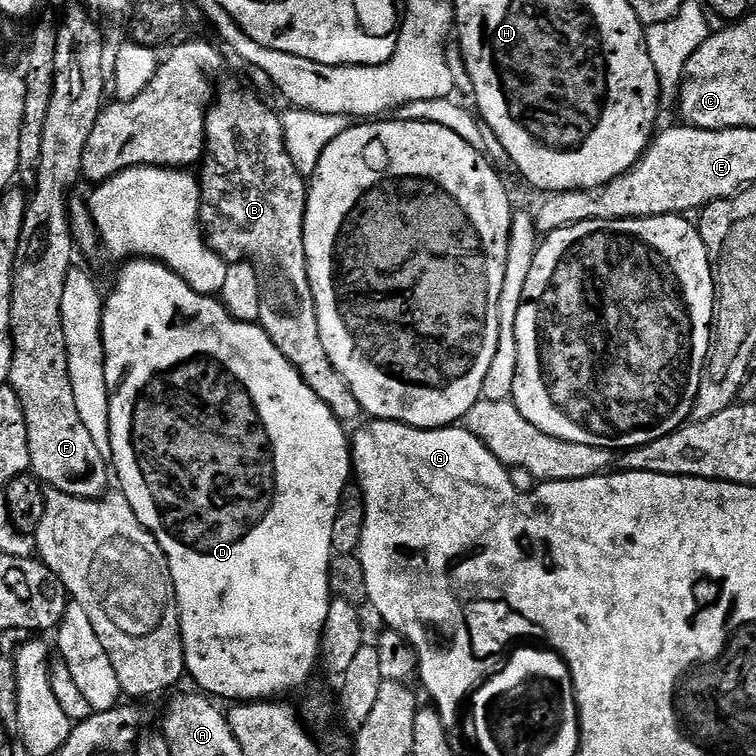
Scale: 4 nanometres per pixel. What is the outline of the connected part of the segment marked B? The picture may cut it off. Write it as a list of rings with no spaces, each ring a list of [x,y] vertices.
[[[226,88],[221,93],[217,93],[214,103],[209,109],[207,122],[204,124],[205,150],[204,159],[201,163],[198,174],[200,181],[200,226],[204,235],[204,240],[208,248],[218,254],[223,260],[229,264],[237,264],[239,262],[247,262],[251,264],[257,274],[259,282],[260,294],[260,318],[259,325],[266,330],[266,334],[274,342],[274,346],[279,352],[287,358],[288,361],[298,370],[303,381],[310,386],[310,390],[318,395],[322,402],[326,402],[328,408],[335,414],[337,420],[344,424],[350,424],[350,421],[361,417],[360,404],[354,398],[354,394],[348,388],[348,384],[342,377],[337,374],[333,368],[333,364],[326,354],[325,346],[322,345],[322,338],[318,334],[318,314],[316,313],[316,303],[313,298],[313,290],[309,282],[309,272],[306,266],[305,254],[305,238],[304,238],[304,218],[305,218],[305,202],[307,200],[307,181],[305,177],[297,170],[293,164],[293,160],[288,155],[284,147],[284,124],[283,119],[277,116],[265,105],[263,99],[260,99],[255,93],[248,94],[236,90],[234,88]]]

